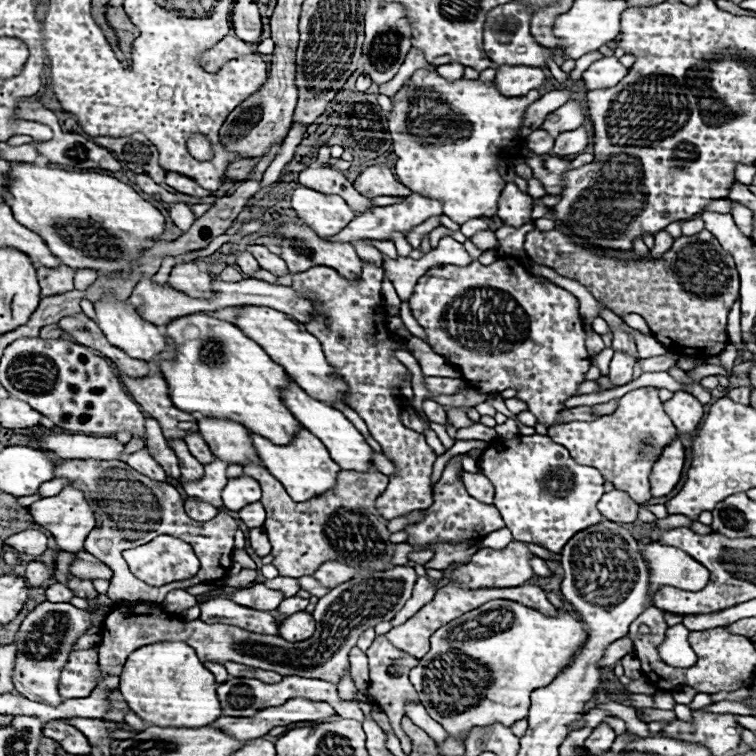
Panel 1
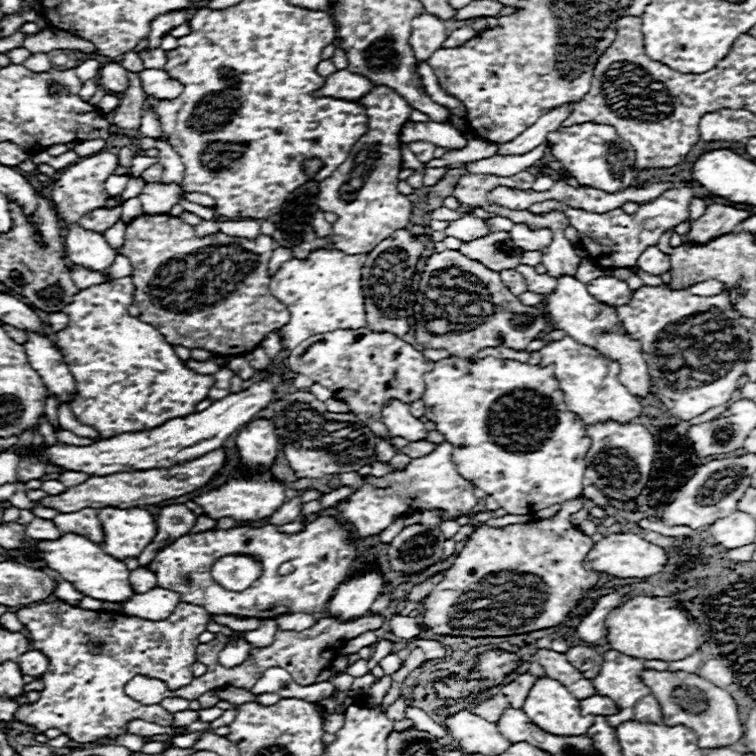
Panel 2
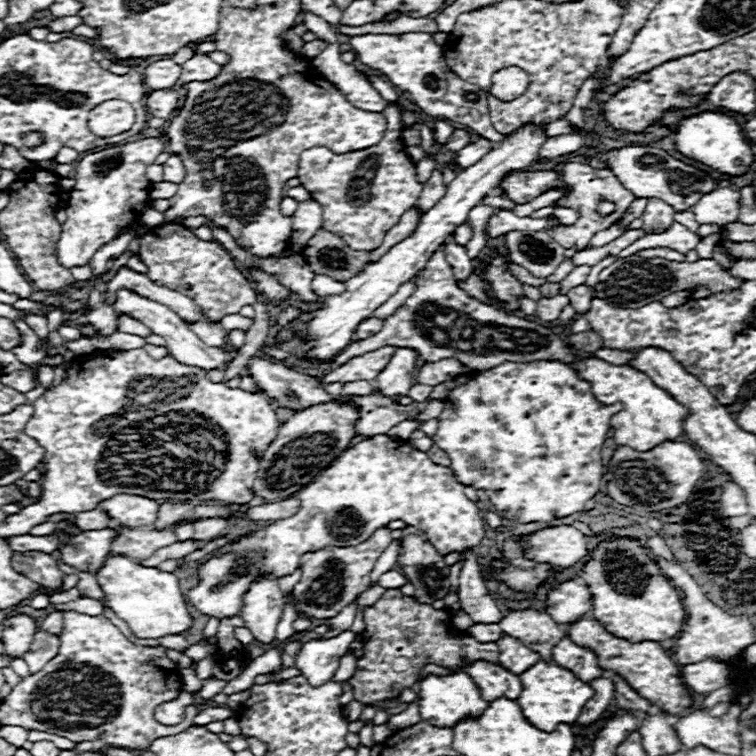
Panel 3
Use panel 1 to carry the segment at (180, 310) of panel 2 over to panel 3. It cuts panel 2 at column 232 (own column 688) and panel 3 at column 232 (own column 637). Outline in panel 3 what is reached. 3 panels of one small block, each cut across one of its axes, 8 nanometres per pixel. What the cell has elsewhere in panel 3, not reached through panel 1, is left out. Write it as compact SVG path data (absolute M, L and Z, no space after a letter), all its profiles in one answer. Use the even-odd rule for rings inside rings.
M164 224L160 232L154 230L142 236L138 256L148 266L146 276L152 282L190 296L210 320L220 320L226 314L238 314L242 306L258 300L250 280L236 268L234 259L224 246L214 240L206 242L196 238L182 224Z

